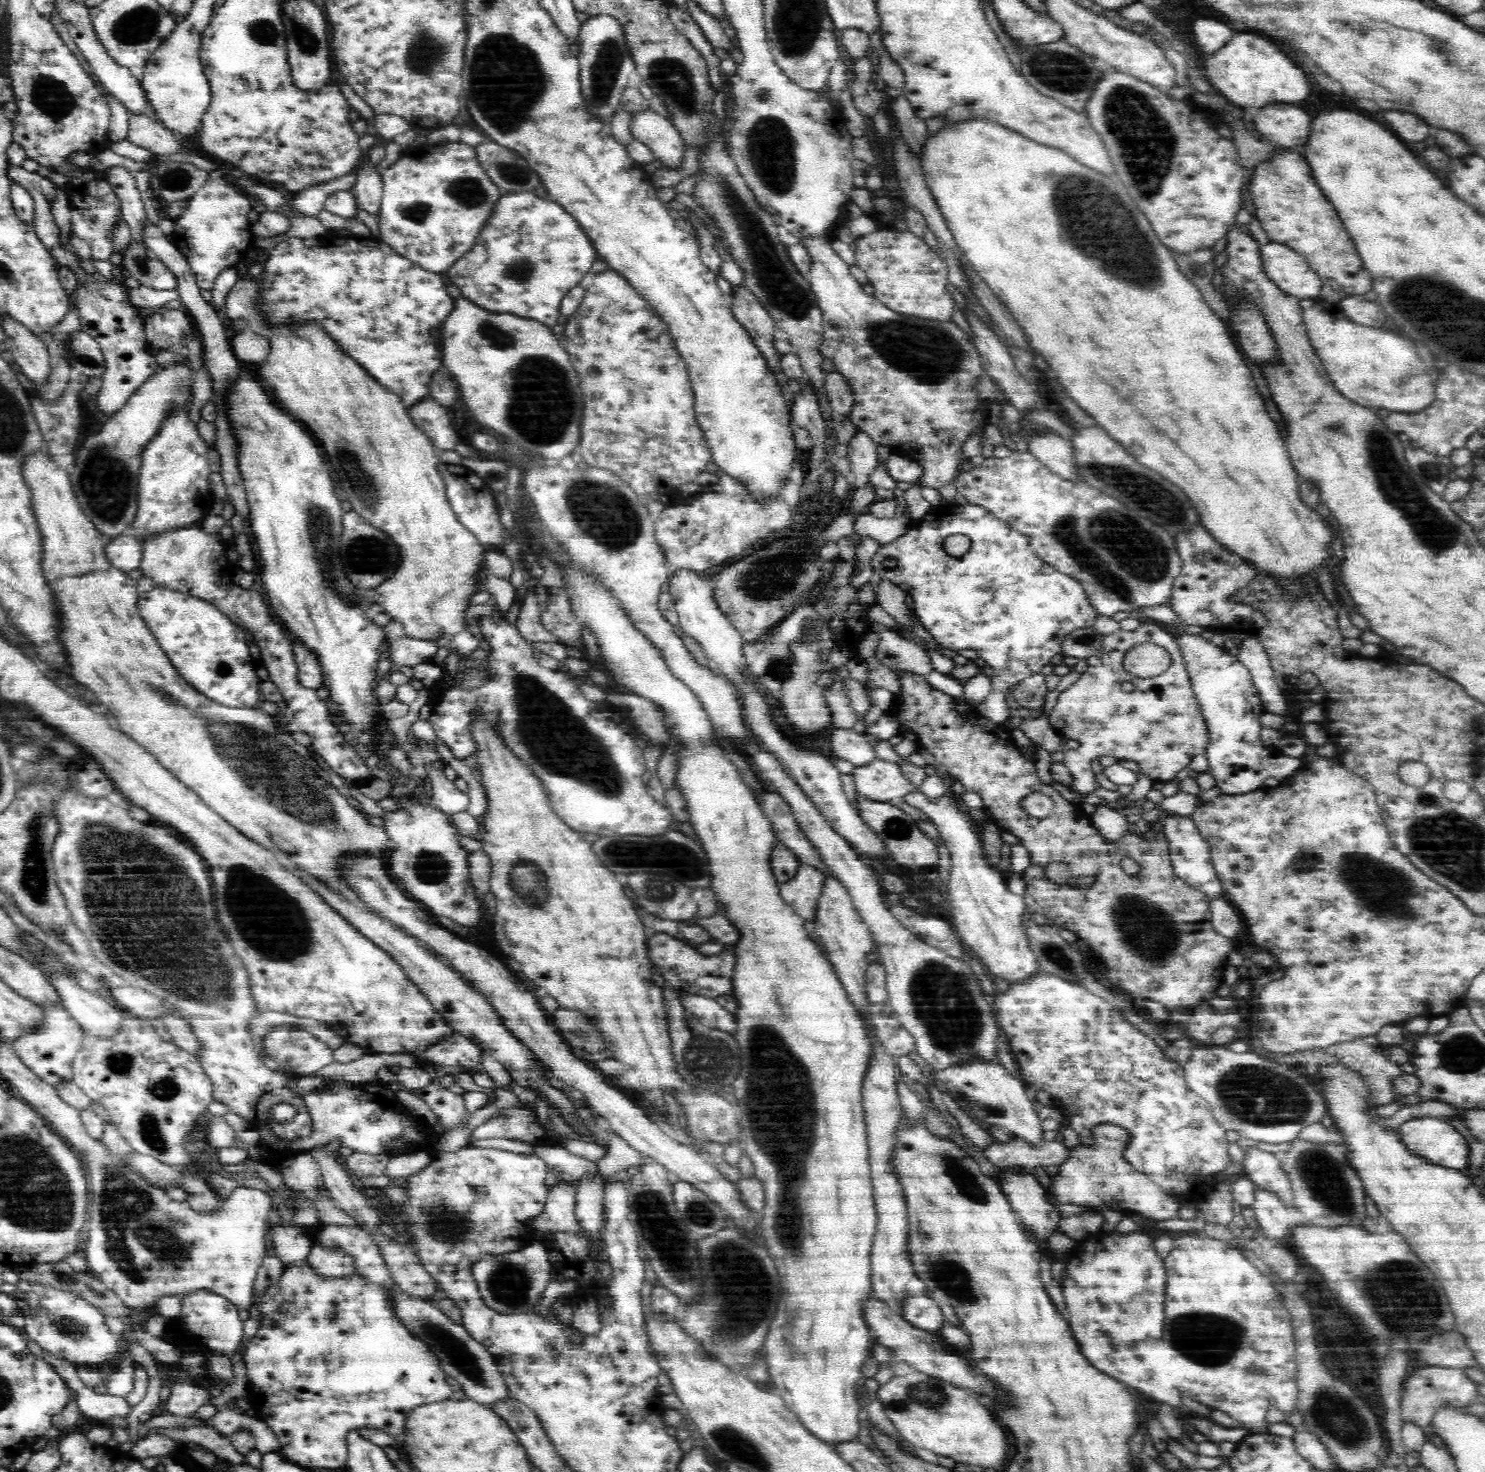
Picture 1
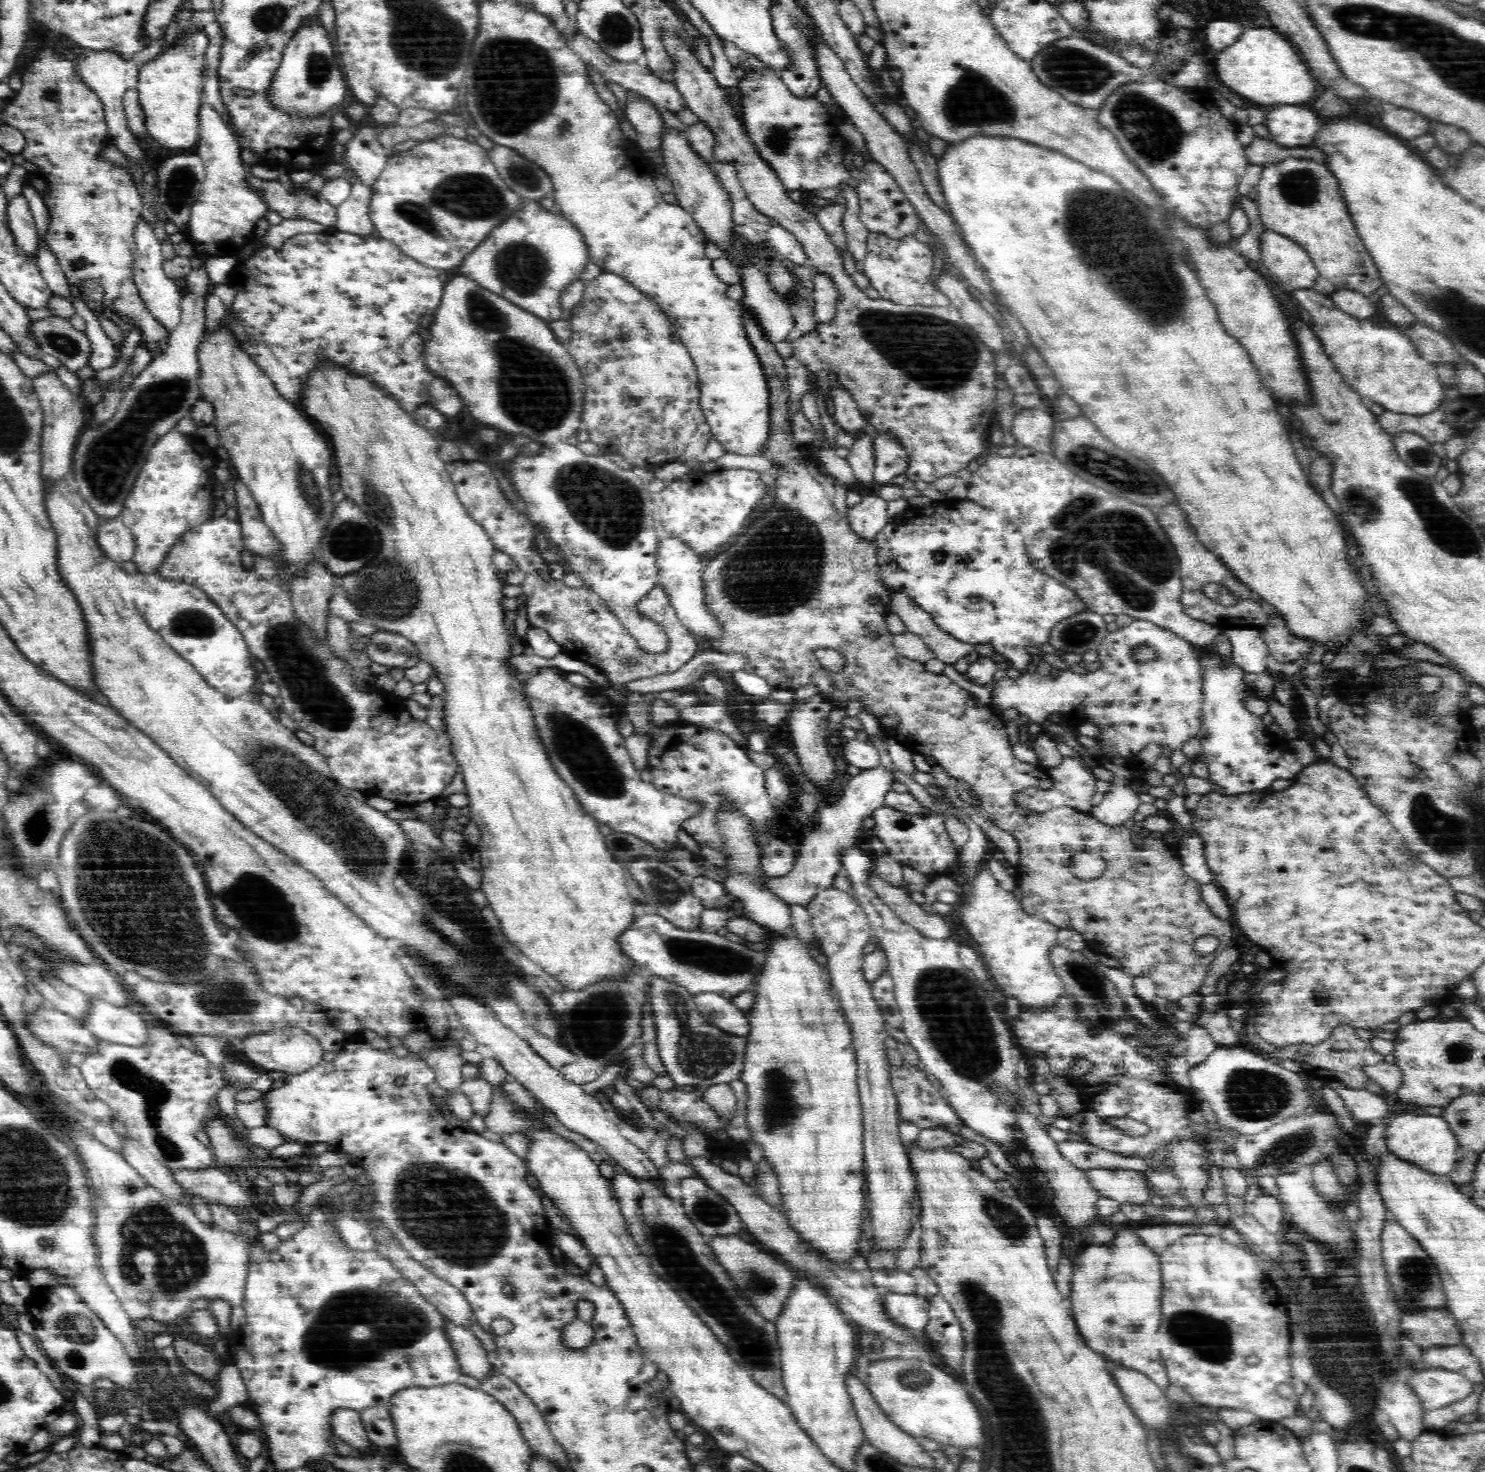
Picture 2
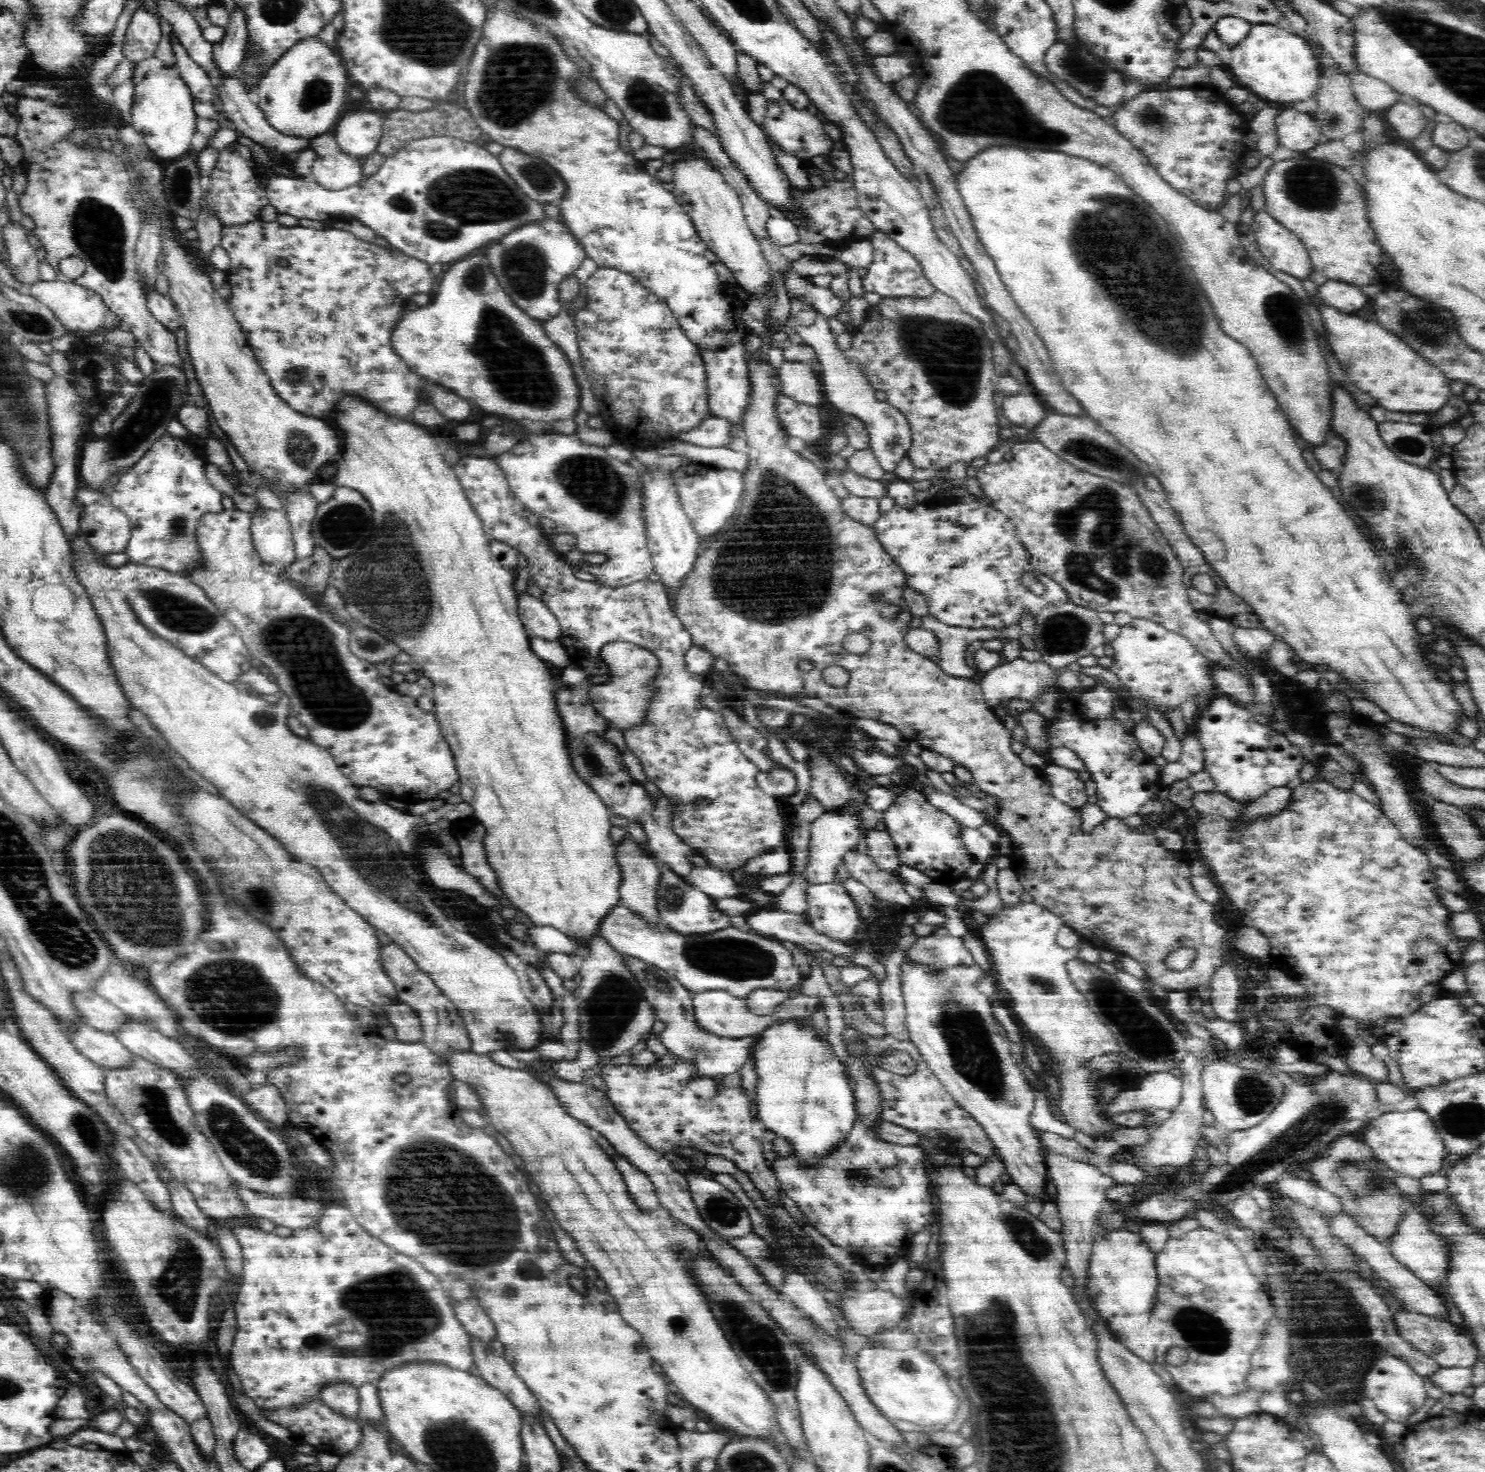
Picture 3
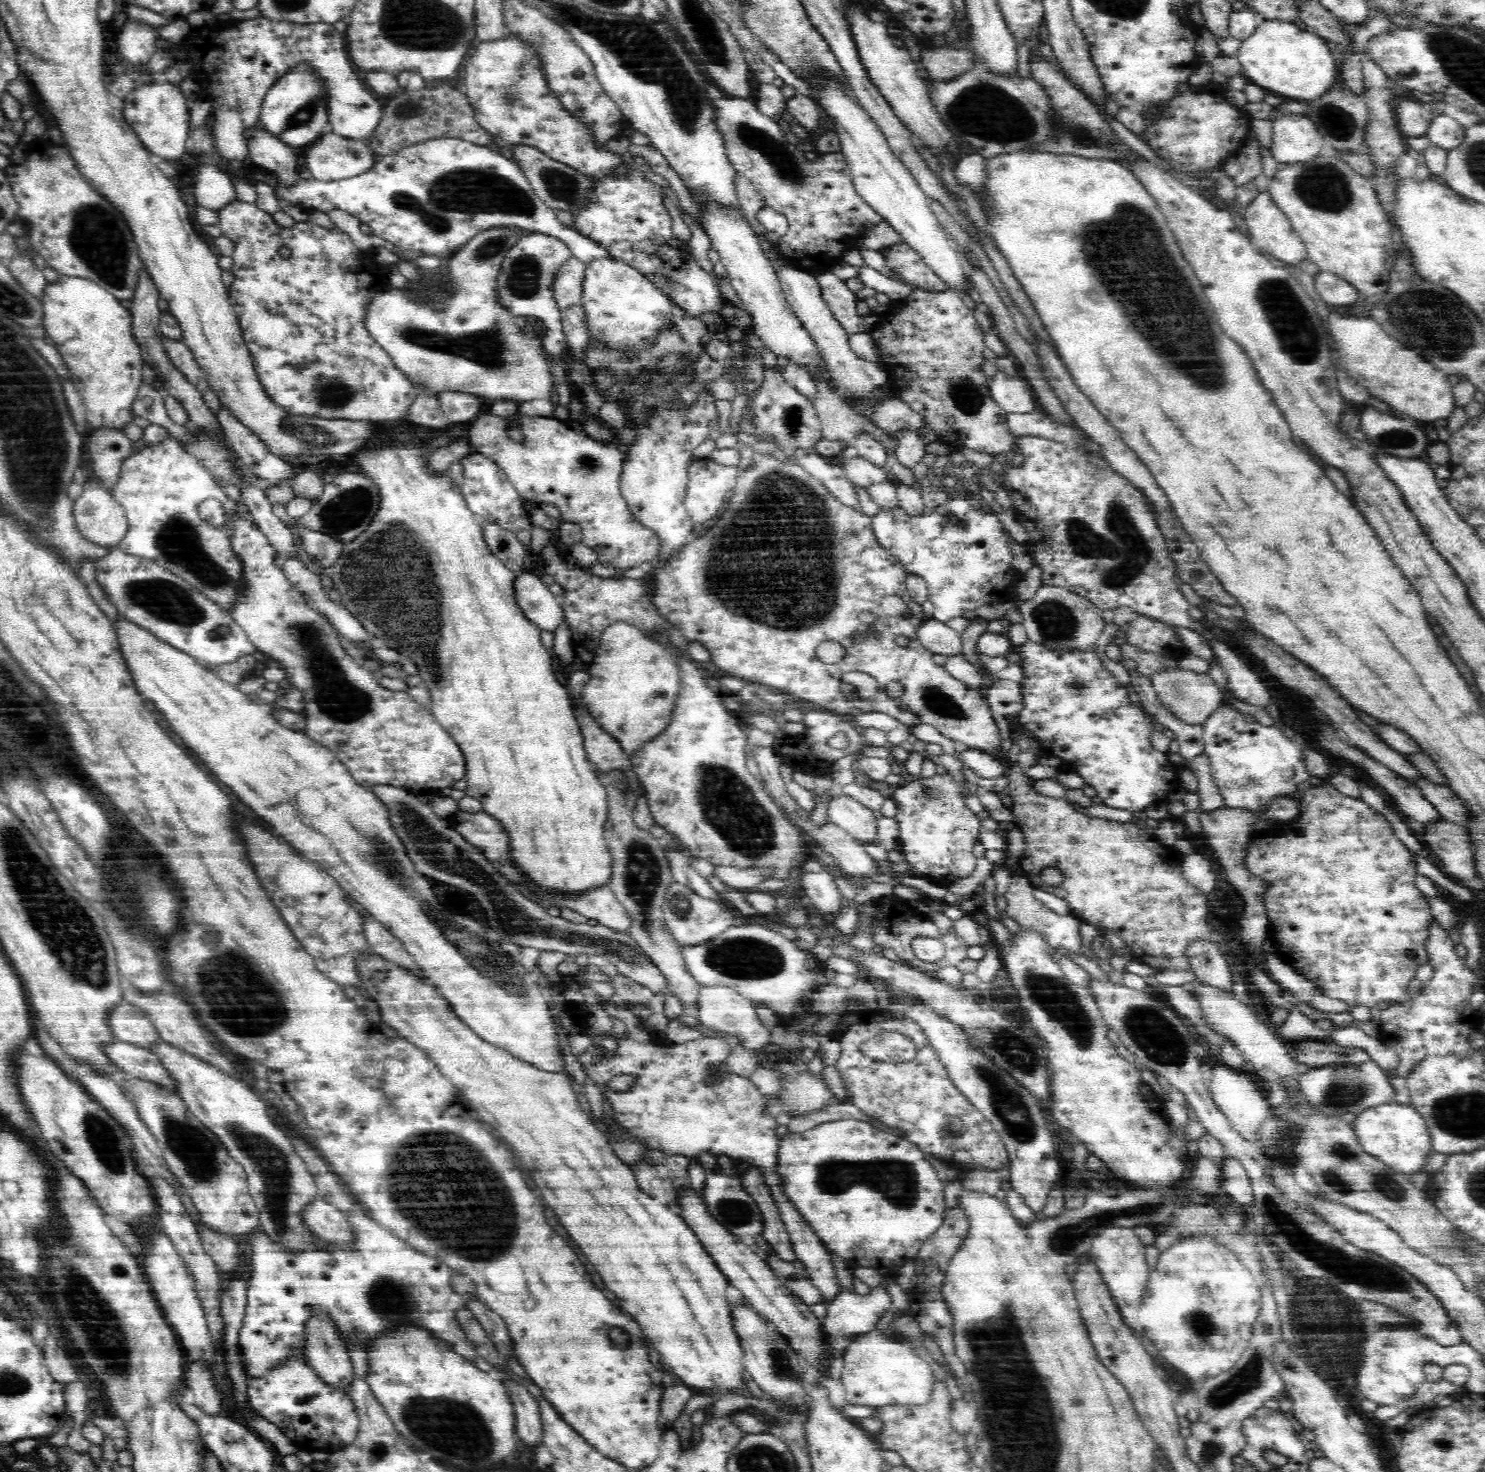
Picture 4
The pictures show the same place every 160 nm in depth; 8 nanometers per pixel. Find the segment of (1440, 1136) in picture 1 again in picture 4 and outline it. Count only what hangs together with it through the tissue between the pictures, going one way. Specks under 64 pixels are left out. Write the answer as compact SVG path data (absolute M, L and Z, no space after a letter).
M1394 1101L1378 1104L1366 1108L1351 1120L1354 1122L1353 1130L1360 1141L1360 1146L1372 1157L1380 1159L1406 1176L1427 1170L1428 1156L1432 1153L1432 1139L1429 1138L1424 1117L1410 1104Z

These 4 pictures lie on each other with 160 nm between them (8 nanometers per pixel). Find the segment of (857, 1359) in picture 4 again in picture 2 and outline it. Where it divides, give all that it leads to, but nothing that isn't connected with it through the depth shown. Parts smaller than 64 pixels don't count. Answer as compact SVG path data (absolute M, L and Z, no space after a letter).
M892 1358L880 1360L868 1366L869 1379L866 1384L870 1389L872 1397L876 1400L879 1408L890 1417L893 1423L896 1423L904 1432L913 1437L924 1436L948 1446L956 1448L982 1448L984 1444L984 1422L982 1416L976 1408L976 1404L970 1400L968 1390L964 1384L954 1380L950 1374L938 1368L928 1358L912 1358L902 1360L902 1358Z

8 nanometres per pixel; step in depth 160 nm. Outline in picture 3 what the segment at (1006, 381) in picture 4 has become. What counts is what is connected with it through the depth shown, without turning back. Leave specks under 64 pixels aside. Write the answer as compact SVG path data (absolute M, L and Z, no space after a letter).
M1022 391L1016 396L1004 398L1003 415L1011 425L1022 426L1034 431L1038 424L1045 420L1046 410L1035 393Z

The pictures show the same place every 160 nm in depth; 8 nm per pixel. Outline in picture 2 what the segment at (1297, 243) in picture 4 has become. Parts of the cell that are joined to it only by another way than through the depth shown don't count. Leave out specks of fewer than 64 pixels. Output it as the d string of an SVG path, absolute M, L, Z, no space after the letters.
M1266 229L1260 236L1262 264L1291 289L1313 288L1319 276L1311 255L1304 247L1278 232Z

